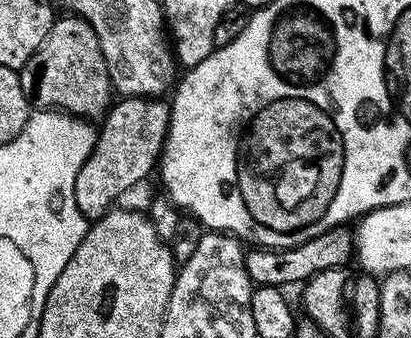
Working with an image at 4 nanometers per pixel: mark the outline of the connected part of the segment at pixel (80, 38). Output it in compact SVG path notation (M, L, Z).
M65 17L55 19L30 61L30 69L36 73L36 98L40 101L37 103L49 110L88 120L93 117L91 114L99 115L109 105L108 94L113 93L112 84L94 28L84 18Z

